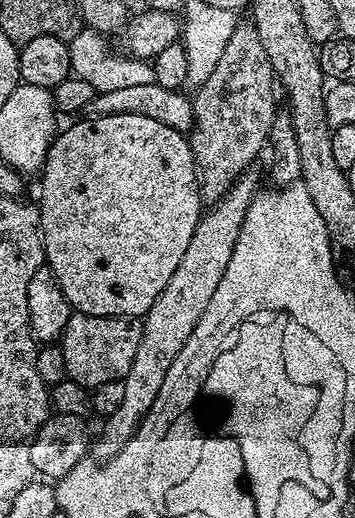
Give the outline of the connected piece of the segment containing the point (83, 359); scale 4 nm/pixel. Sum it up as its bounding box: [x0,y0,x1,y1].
[59,312,141,390]

